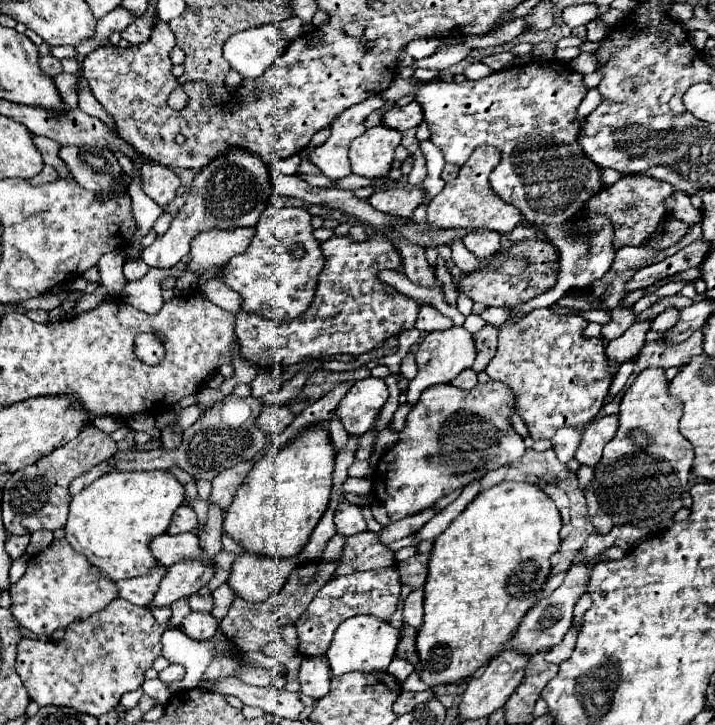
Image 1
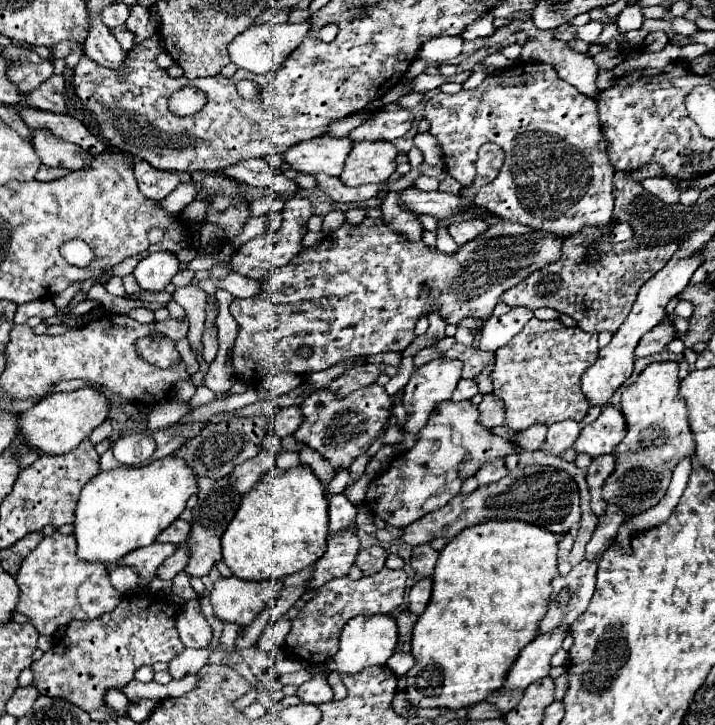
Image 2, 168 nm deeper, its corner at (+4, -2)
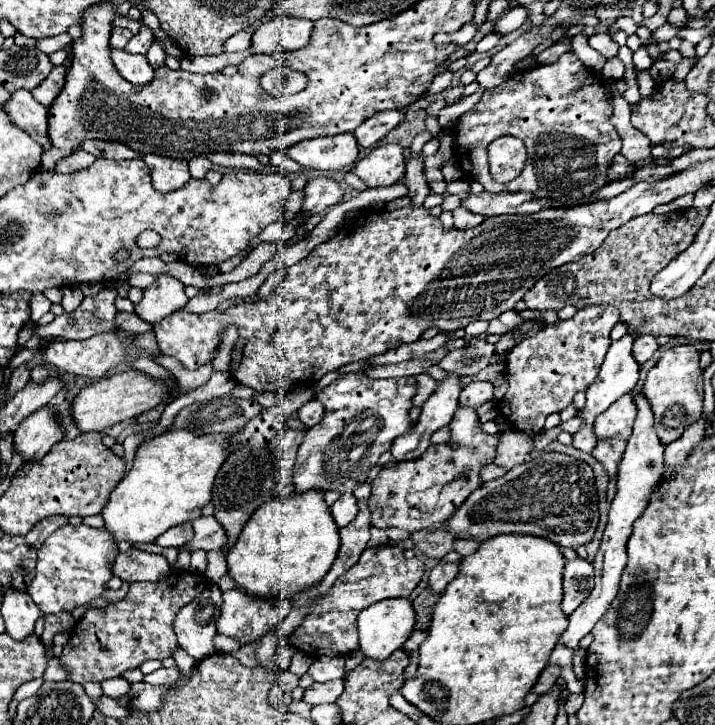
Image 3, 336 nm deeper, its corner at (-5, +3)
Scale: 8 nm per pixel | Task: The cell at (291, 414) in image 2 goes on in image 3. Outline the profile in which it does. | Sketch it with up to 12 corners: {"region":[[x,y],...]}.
{"region":[[316,398],[298,410],[298,420],[308,428],[324,418]]}

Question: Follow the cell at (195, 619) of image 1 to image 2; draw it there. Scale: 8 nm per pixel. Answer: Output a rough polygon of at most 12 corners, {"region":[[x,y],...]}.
{"region":[[195,603],[177,617],[185,647],[207,647],[211,627]]}

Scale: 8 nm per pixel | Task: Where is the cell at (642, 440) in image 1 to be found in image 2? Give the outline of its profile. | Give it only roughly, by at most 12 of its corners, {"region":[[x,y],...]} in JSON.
{"region":[[677,363],[625,387],[627,435],[613,451],[631,517],[665,497],[695,441]]}

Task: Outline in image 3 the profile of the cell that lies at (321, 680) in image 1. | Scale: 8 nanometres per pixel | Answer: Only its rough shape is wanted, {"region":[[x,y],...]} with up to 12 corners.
{"region":[[344,680],[312,684],[304,702],[318,706],[336,702],[344,690]]}

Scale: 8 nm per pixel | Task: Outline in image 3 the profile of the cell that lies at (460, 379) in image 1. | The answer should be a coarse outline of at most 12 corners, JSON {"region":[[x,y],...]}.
{"region":[[490,382],[460,392],[460,406],[478,408],[494,398]]}

